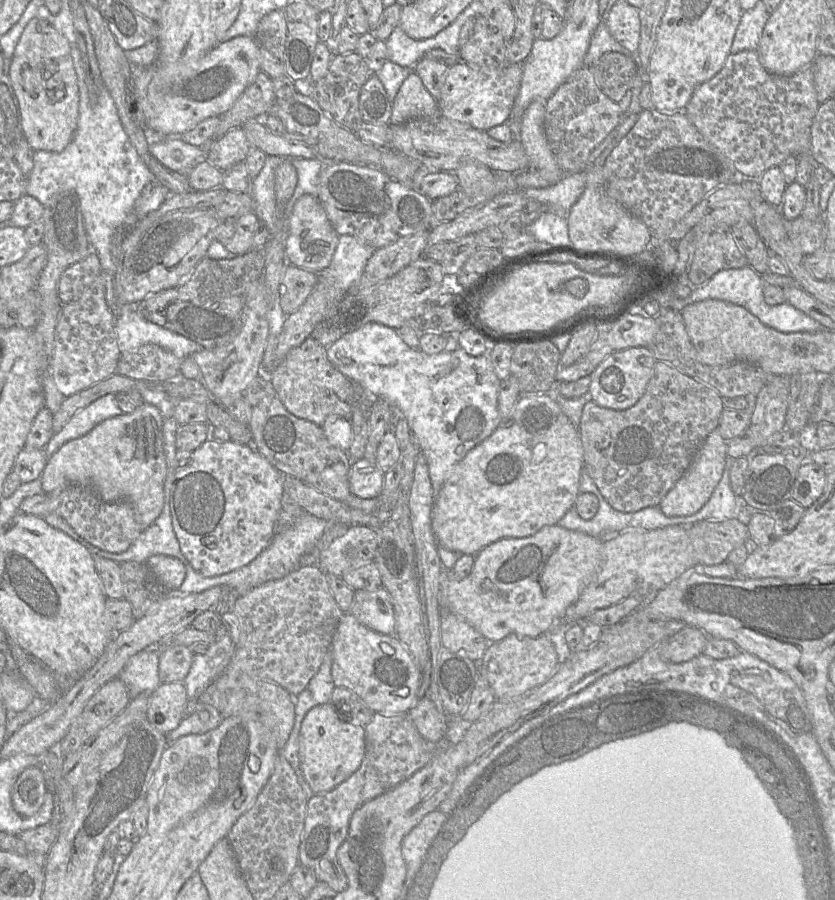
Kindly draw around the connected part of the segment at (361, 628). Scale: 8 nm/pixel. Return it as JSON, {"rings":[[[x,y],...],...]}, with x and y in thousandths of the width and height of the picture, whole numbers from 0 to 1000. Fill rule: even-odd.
{"rings":[[[414,680],[402,697],[396,724],[401,763],[420,767],[448,792],[485,793],[496,783],[503,763],[503,746],[473,706],[447,701]]]}

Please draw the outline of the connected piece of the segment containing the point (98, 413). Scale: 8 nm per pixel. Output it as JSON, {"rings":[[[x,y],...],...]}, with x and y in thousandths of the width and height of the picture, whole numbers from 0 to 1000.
{"rings":[[[129,437],[115,443],[95,456],[73,479],[62,484],[53,497],[55,507],[61,508],[79,491],[101,484],[122,468],[146,459],[140,449],[139,438]]]}

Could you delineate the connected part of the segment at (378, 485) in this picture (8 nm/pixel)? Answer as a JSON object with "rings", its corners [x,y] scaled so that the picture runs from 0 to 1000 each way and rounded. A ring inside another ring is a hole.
{"rings":[[[422,512],[418,524],[420,549],[434,554],[451,553],[459,547],[460,524],[450,513]]]}

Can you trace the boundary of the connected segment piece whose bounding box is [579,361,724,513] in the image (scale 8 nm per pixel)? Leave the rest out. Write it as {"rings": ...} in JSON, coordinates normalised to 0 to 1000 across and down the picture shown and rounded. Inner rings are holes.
{"rings":[[[786,401],[772,437],[757,452],[735,456],[705,444],[693,474],[699,518],[727,558],[749,570],[789,562],[824,522],[849,481],[860,474],[865,444],[851,429],[794,401]]]}

